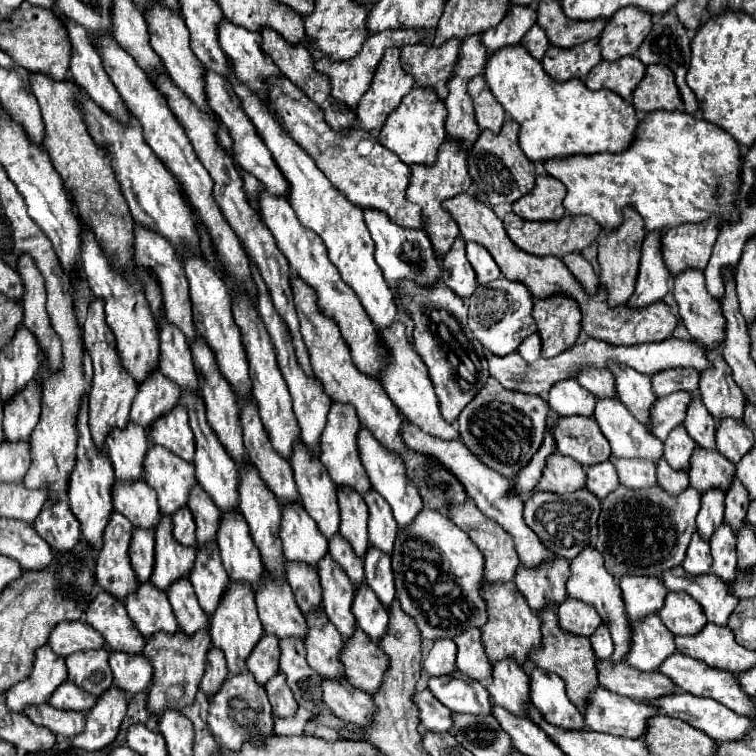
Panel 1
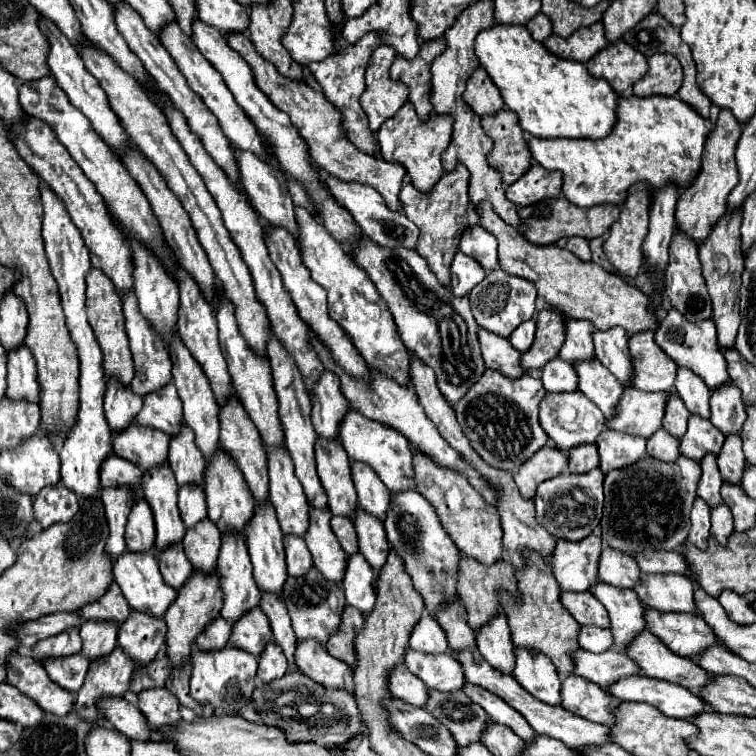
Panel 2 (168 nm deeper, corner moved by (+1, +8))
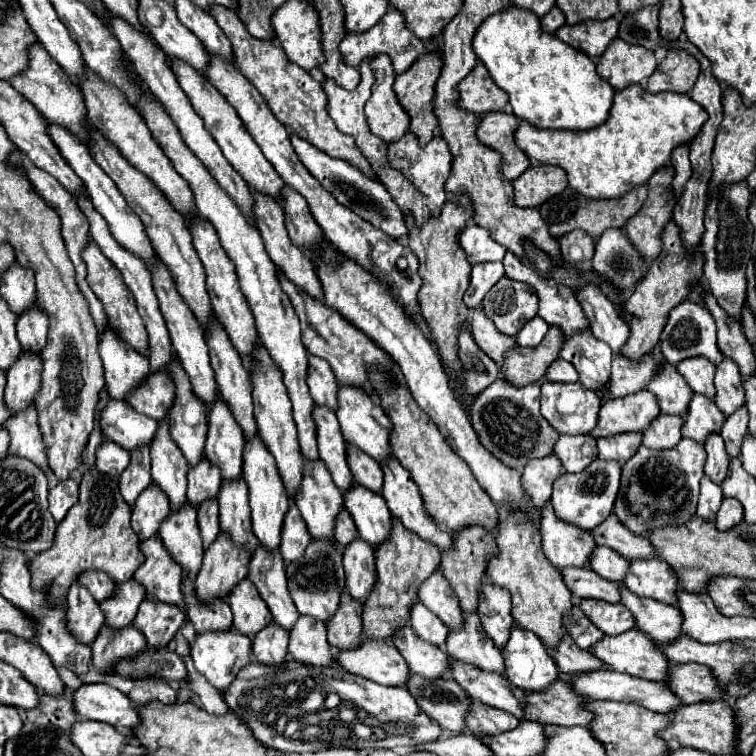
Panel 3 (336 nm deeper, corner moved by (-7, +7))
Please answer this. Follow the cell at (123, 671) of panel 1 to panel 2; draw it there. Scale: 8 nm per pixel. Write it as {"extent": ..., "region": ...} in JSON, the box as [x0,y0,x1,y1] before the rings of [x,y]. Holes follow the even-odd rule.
{"extent":[117,609,165,663],"region":[[[131,609],[131,615],[119,625],[117,645],[135,661],[149,663],[165,643],[165,623],[159,617]]]}

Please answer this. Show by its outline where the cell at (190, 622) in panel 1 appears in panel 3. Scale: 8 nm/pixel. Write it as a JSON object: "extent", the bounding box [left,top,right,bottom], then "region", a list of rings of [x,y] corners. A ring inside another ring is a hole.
{"extent":[159,504,203,580],"region":[[[185,504],[185,510],[177,510],[177,514],[171,512],[161,524],[159,538],[163,540],[163,546],[173,562],[177,562],[187,578],[193,580],[203,560],[203,546],[197,530],[197,510]]]}

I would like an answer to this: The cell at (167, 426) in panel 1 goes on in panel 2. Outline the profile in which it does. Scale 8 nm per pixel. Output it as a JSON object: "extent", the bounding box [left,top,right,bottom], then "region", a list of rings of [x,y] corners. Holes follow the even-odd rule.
{"extent":[137,383,183,435],"region":[[[173,383],[165,385],[165,389],[157,389],[157,393],[149,393],[143,397],[141,413],[137,413],[137,423],[145,427],[161,429],[169,435],[179,431],[183,421],[181,417],[181,399],[177,397],[177,389]]]}

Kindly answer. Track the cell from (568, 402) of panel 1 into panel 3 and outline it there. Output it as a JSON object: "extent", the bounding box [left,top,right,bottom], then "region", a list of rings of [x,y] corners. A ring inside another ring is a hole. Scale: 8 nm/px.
{"extent":[547,358,577,382],"region":[[[557,358],[547,370],[547,380],[549,382],[577,382],[577,372],[573,364],[565,362],[563,358]]]}

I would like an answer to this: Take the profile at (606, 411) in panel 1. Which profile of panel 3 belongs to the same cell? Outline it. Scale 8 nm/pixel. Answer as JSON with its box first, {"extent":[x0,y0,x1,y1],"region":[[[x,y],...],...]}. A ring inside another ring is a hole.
{"extent":[561,330,611,402],"region":[[[589,330],[585,334],[567,336],[567,342],[561,350],[561,358],[571,362],[579,372],[579,382],[595,392],[601,402],[609,400],[607,384],[611,374],[611,350],[605,342],[593,338]]]}

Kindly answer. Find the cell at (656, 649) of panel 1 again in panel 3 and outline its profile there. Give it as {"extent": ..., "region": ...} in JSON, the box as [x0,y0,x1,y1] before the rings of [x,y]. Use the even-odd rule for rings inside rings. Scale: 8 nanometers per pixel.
{"extent":[563,568,623,604],"region":[[[591,568],[585,570],[563,570],[563,580],[571,594],[579,598],[597,598],[611,604],[621,604],[623,582],[611,582],[595,574]]]}

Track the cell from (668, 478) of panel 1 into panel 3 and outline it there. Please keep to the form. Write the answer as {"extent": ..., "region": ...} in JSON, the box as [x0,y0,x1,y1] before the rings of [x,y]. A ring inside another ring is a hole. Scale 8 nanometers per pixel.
{"extent":[643,414,683,450],"region":[[[659,414],[659,418],[649,426],[649,430],[643,432],[643,446],[653,450],[667,450],[675,448],[681,442],[681,428],[683,420],[677,416]]]}

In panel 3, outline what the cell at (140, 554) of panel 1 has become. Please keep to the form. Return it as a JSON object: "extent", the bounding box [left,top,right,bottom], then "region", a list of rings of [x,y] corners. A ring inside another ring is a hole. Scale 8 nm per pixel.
{"extent":[131,486,169,540],"region":[[[149,486],[149,490],[143,490],[133,506],[131,516],[131,528],[139,536],[139,540],[147,540],[157,536],[161,522],[169,516],[169,502],[165,502],[165,494],[157,490],[157,486]]]}

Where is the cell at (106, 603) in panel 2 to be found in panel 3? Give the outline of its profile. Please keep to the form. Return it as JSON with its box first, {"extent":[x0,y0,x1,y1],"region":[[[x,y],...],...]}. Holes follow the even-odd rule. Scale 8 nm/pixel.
{"extent":[79,572,117,602],"region":[[[85,572],[85,574],[81,574],[79,582],[91,592],[95,602],[103,602],[103,600],[111,598],[117,590],[115,582],[109,576],[101,574],[101,572]]]}

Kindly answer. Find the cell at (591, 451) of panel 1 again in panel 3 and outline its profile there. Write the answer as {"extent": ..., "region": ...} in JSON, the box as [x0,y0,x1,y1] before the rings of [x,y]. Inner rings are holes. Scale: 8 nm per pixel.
{"extent":[541,382,601,434],"region":[[[543,382],[541,414],[559,434],[589,434],[599,420],[601,400],[597,394],[575,384]]]}

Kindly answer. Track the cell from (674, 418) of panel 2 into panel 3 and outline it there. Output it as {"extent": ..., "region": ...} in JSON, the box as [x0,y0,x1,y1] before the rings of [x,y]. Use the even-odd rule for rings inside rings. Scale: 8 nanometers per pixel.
{"extent":[647,362,693,418],"region":[[[663,362],[661,370],[655,374],[655,380],[647,386],[647,390],[651,390],[659,398],[659,406],[663,414],[681,416],[681,418],[687,416],[693,390],[689,390],[685,378],[681,378],[681,374],[677,374],[675,366],[671,366],[669,362]]]}

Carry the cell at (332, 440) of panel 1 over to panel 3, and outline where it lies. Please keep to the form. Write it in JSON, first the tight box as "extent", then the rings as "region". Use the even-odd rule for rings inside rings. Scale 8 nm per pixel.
{"extent":[307,356,339,410],"region":[[[309,356],[309,378],[307,386],[311,390],[311,396],[317,406],[327,406],[329,410],[337,410],[337,392],[339,392],[339,382],[333,376],[331,366],[321,360]]]}

